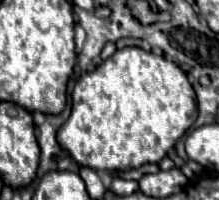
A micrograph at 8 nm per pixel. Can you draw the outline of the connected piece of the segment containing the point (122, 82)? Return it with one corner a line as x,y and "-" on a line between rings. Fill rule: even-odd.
135,46
123,48
117,50
111,58
103,60
93,72
87,72
79,78
73,90
71,116
59,128
59,142
63,142
63,148
67,148
71,158
81,166
107,172
131,170
147,162
159,162
195,122
195,114
195,90
179,64

